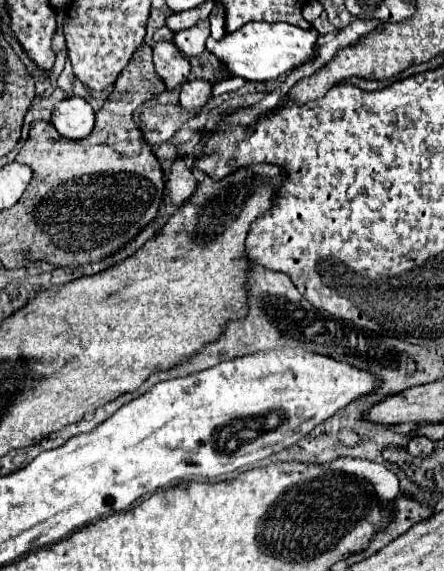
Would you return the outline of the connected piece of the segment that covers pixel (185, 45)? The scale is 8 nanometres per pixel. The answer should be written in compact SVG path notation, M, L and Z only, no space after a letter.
M199 20L195 26L175 32L173 44L185 56L199 56L205 50L205 40L209 36L209 20Z

